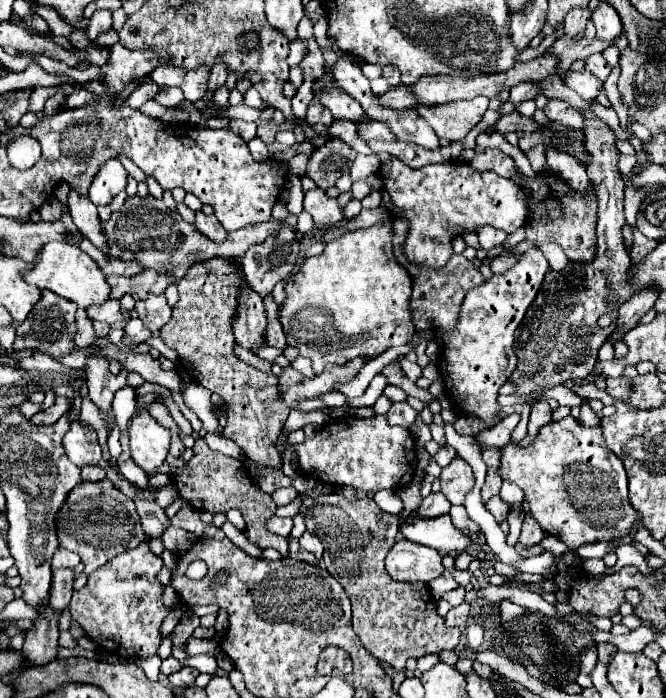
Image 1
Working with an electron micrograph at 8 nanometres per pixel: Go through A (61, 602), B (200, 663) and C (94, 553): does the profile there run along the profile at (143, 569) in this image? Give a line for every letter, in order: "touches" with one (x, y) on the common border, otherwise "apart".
A: touches (71, 598)
B: apart
C: touches (127, 550)

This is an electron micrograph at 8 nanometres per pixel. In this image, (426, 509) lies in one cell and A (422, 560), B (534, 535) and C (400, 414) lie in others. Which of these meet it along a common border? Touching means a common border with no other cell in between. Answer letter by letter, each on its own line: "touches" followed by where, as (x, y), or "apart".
A: apart
B: apart
C: apart

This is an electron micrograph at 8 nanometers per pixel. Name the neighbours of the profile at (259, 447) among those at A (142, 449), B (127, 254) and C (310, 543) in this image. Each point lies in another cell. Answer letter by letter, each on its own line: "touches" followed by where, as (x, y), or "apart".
A: apart
B: touches (201, 260)
C: apart

